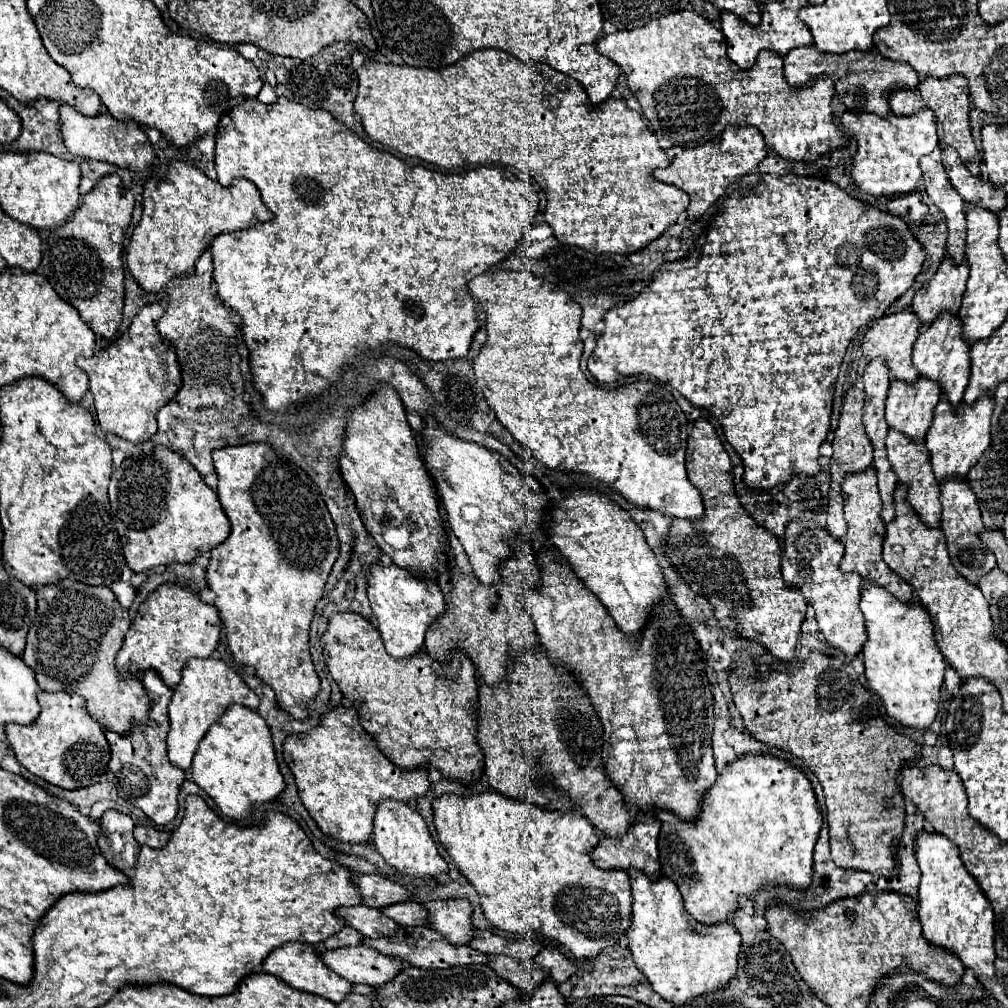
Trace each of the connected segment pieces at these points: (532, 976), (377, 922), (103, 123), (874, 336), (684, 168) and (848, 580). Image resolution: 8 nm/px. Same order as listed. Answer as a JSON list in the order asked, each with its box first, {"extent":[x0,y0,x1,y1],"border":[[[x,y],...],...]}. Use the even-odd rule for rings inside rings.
[{"extent":[487,956,547,992],"border":[[[487,956],[487,966],[493,968],[503,980],[515,986],[519,992],[533,992],[547,976],[543,976],[541,968],[535,966],[533,960],[519,962],[509,956]]]},{"extent":[335,904,397,938],"border":[[[357,904],[357,906],[341,906],[335,910],[335,916],[339,916],[345,924],[349,924],[351,928],[355,928],[357,932],[361,932],[367,938],[379,938],[379,936],[391,936],[391,932],[395,932],[397,924],[383,916],[379,910],[369,908],[365,904]]]},{"extent":[59,104,155,172],"border":[[[65,104],[59,108],[59,114],[61,114],[63,142],[73,156],[109,162],[109,164],[115,164],[119,168],[127,168],[133,172],[143,172],[155,164],[153,146],[151,146],[147,134],[135,122],[119,122],[107,114],[101,114],[95,118],[79,116],[79,112],[75,112],[75,108],[65,106]]]},{"extent":[861,308,921,384],"border":[[[911,308],[905,310],[897,310],[881,320],[877,320],[863,336],[861,340],[861,352],[863,356],[871,362],[875,358],[883,358],[887,368],[889,368],[889,376],[893,380],[899,380],[903,384],[915,384],[919,380],[919,374],[915,374],[915,370],[911,368],[911,350],[913,350],[913,342],[917,340],[921,330],[919,318],[911,312]]]},{"extent":[653,126,767,222],"border":[[[753,126],[727,128],[727,132],[719,134],[715,140],[711,140],[699,148],[683,150],[679,156],[675,156],[671,160],[669,168],[655,170],[653,176],[659,182],[671,184],[689,194],[691,204],[687,208],[687,220],[697,222],[705,214],[705,210],[709,206],[713,206],[713,202],[717,202],[725,194],[729,184],[733,184],[737,178],[741,178],[741,176],[749,174],[753,168],[757,168],[765,156],[767,156],[767,148],[765,148],[763,136],[757,128],[753,128]]]},{"extent":[781,520,865,660],"border":[[[795,520],[793,524],[787,524],[785,550],[781,556],[783,580],[789,588],[799,590],[805,596],[807,604],[815,610],[815,620],[825,642],[853,660],[865,644],[863,614],[859,612],[859,594],[863,580],[859,574],[843,574],[839,570],[841,558],[843,544],[831,538],[825,528],[819,528],[815,522],[805,520]]]}]

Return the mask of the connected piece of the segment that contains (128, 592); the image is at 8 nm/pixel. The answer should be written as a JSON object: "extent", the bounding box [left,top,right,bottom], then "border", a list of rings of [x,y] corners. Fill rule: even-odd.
{"extent":[111,580,135,610],"border":[[[117,580],[117,584],[111,584],[111,590],[115,594],[115,598],[119,600],[119,604],[129,610],[129,606],[133,604],[133,598],[135,598],[135,588],[129,584],[129,582],[123,582],[123,580]]]}

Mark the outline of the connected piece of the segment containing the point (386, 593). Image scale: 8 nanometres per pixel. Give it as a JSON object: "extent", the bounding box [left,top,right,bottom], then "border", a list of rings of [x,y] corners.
{"extent":[369,564,445,660],"border":[[[377,564],[369,570],[369,602],[377,620],[377,630],[383,636],[385,650],[397,660],[411,658],[421,652],[425,632],[443,614],[445,600],[439,586],[431,580],[419,580],[399,566]]]}

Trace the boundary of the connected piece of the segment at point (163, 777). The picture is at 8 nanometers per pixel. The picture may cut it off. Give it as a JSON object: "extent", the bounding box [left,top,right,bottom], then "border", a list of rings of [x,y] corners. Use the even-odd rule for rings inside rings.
{"extent":[105,672,185,826],"border":[[[145,672],[143,674],[143,686],[149,694],[151,708],[149,708],[149,726],[135,726],[127,736],[119,736],[115,732],[105,732],[109,746],[111,746],[111,760],[109,760],[109,770],[117,776],[119,784],[119,796],[133,804],[135,808],[143,810],[155,824],[163,826],[171,822],[177,814],[177,796],[179,788],[185,780],[185,772],[171,766],[167,760],[167,746],[165,738],[169,732],[169,720],[167,720],[167,704],[173,696],[173,690],[165,686],[161,676],[157,672]]]}

